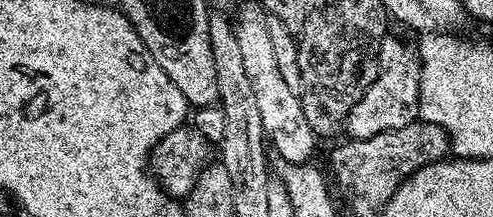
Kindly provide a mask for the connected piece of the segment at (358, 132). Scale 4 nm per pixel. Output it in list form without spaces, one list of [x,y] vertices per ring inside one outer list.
[[[389,34],[380,44],[380,73],[350,110],[346,121],[347,135],[353,140],[374,138],[386,130],[402,130],[418,119],[419,114],[420,53],[400,36]]]

